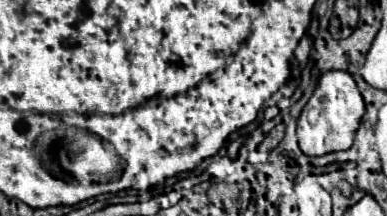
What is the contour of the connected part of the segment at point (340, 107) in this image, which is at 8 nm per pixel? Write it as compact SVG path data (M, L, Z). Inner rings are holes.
M327 71L315 89L315 97L321 101L321 117L325 119L327 135L313 135L313 141L299 141L299 147L305 155L325 155L333 151L343 151L353 145L355 131L359 129L361 117L365 113L363 97L357 89L355 79L347 71Z

